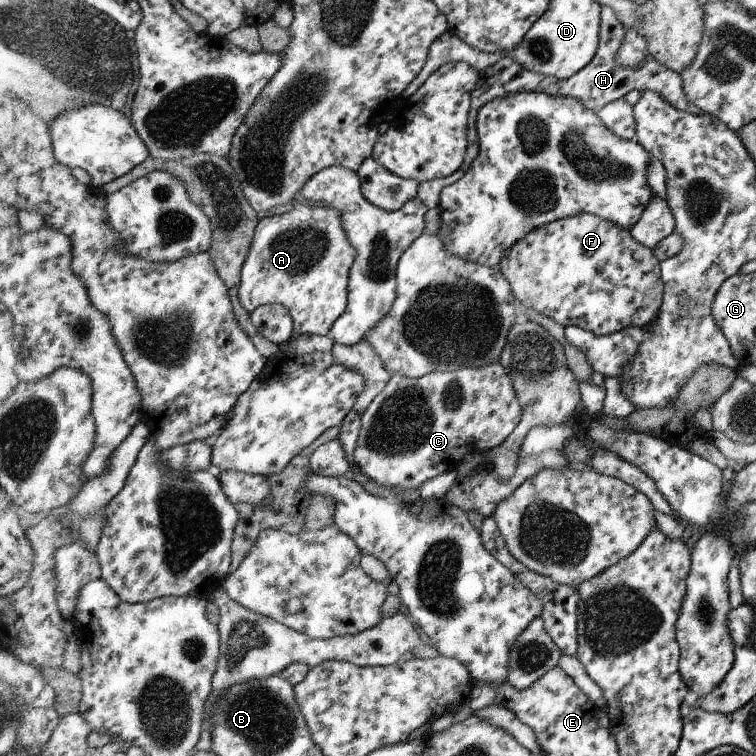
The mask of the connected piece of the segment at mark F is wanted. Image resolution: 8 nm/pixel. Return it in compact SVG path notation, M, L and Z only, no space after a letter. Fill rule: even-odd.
M580 213L576 216L562 218L550 224L540 226L539 229L531 230L526 237L520 238L516 245L506 254L499 262L498 268L503 271L508 282L511 283L511 289L514 291L517 300L526 308L532 308L536 312L540 312L546 318L552 318L554 322L567 327L574 325L583 327L584 330L597 335L609 335L630 328L630 326L638 326L648 332L650 326L654 325L659 320L661 309L663 308L663 297L665 296L666 284L662 274L662 262L656 258L654 250L644 246L643 243L636 242L631 231L620 227L617 223L610 222L606 218L600 218L599 215L590 213Z

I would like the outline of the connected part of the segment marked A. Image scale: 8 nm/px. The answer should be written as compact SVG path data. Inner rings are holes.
M328 206L317 208L318 218L300 220L300 214L290 212L260 219L239 286L240 300L249 309L270 303L287 307L294 319L294 339L300 334L330 336L332 326L347 309L350 270L358 256L347 238L343 212Z

